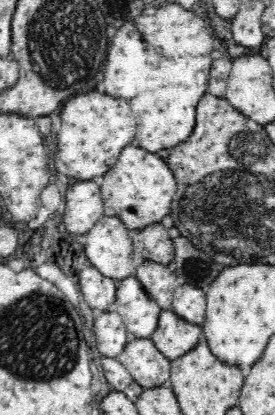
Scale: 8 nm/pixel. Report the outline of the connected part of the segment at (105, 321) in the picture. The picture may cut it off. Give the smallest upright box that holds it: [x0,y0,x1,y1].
[93,312,126,358]

